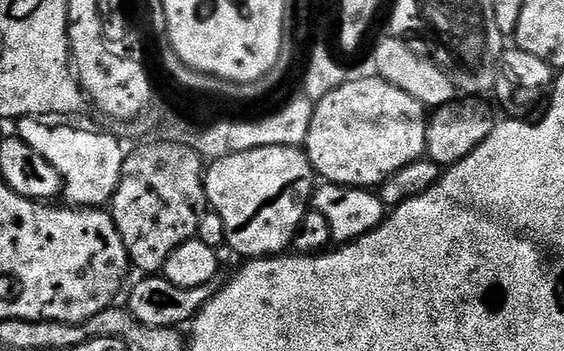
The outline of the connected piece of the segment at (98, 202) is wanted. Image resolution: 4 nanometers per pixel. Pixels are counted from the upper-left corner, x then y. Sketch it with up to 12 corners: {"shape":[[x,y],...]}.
{"shape":[[75,115],[25,116],[19,139],[60,169],[62,196],[104,208],[126,171],[116,136]]}

